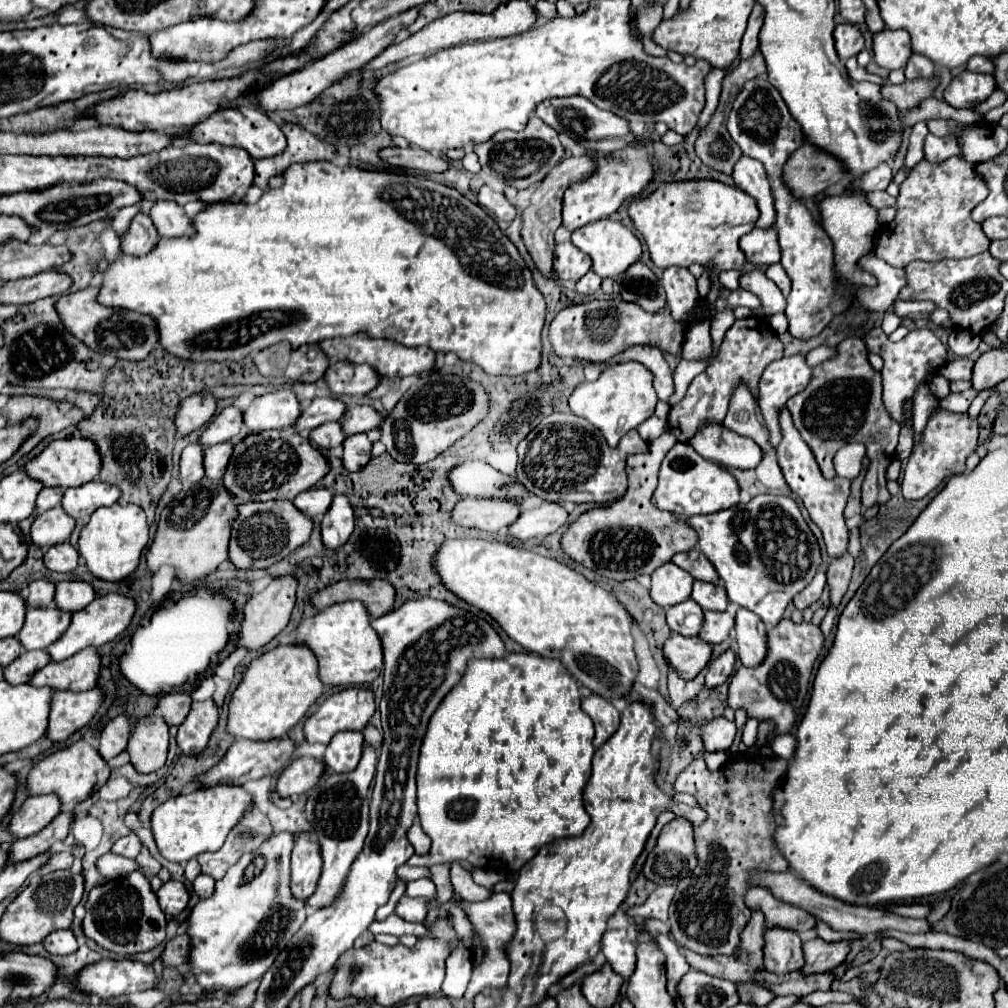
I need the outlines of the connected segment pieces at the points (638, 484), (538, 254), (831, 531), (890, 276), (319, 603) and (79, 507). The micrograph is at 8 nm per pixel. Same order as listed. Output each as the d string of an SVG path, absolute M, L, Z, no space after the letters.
M665 431L649 443L647 453L627 457L627 493L607 507L597 507L583 513L563 535L561 547L573 561L599 573L601 577L625 581L643 573L651 575L657 567L671 561L675 553L691 551L699 543L695 529L687 521L669 511L659 511L651 503L658 485L659 465L675 443L677 437L671 431Z
M589 151L589 153L581 155L581 157L567 157L567 159L563 159L535 187L535 191L531 195L531 205L521 215L521 219L523 219L523 229L521 229L523 243L525 243L527 251L529 251L535 267L541 271L543 277L555 277L555 273L553 273L555 271L553 269L553 247L555 247L553 233L561 225L561 201L563 201L563 193L565 193L565 189L571 183L579 183L579 181L589 179L595 173L597 161L599 161L599 153L593 153L593 151Z
M783 409L779 421L781 421L781 429L783 429L783 441L779 443L775 453L777 453L779 467L781 467L781 471L785 475L785 481L791 487L791 491L801 497L811 521L821 529L823 541L825 541L825 547L827 547L827 555L831 559L843 557L843 553L847 553L847 543L849 543L849 531L845 527L843 509L845 509L847 499L849 499L851 481L843 479L843 477L835 477L831 481L825 479L821 475L821 469L817 467L817 461L815 461L811 449L801 439L799 431L793 427L793 421L791 421L791 415L789 415L787 409Z
M875 255L865 257L863 261L859 261L859 265L863 269L871 271L879 281L879 285L875 289L859 291L859 303L869 311L885 313L887 309L891 309L895 305L901 289L907 285L905 271L899 267L891 267L889 263L885 263L883 259L879 259Z
M343 579L335 585L329 585L323 589L323 593L317 593L313 597L313 605L317 609L329 607L335 603L345 603L359 599L367 605L371 617L383 617L387 615L395 605L395 587L387 583L385 579L371 579L371 581L353 581Z
M89 481L81 487L65 489L61 505L76 520L76 523L82 521L85 525L99 507L115 505L119 497L121 497L119 487L103 481Z

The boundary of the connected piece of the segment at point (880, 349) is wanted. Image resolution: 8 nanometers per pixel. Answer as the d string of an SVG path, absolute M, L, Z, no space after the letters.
M871 329L871 333L867 333L867 337L865 337L865 343L871 353L881 355L885 361L883 371L881 371L881 375L883 375L883 403L891 411L891 417L901 423L903 401L913 397L917 385L925 381L929 371L939 369L947 361L947 347L929 329L909 331L909 335L905 339L901 339L899 343L889 341L889 337L881 329Z

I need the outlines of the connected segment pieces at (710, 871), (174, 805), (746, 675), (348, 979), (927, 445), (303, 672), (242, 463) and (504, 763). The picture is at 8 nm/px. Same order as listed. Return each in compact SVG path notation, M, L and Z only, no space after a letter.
M741 755L731 757L717 773L709 773L703 759L695 759L675 781L677 793L691 793L699 807L709 813L709 819L695 829L697 845L697 867L693 873L679 881L677 893L669 907L669 925L675 943L683 949L695 951L699 955L731 955L739 943L739 935L749 921L749 907L745 903L745 893L755 885L753 871L773 871L783 873L789 863L783 859L775 847L775 815L773 815L773 793L781 787L787 773L787 761L781 757L761 757L761 755Z
M235 785L199 787L193 793L181 793L167 799L153 811L151 829L155 835L155 843L161 855L175 863L189 861L205 851L217 851L223 847L227 833L245 817L251 805L253 795Z
M783 619L779 625L769 627L767 635L769 635L767 661L763 661L759 669L741 667L735 671L729 685L729 707L745 709L747 717L757 719L759 723L771 721L775 725L773 733L767 737L767 745L771 745L777 735L789 733L801 715L813 665L823 649L823 635L821 629L815 627L813 623L803 621L801 625L795 625L789 619Z
M439 919L431 927L435 937L419 937L415 949L407 949L403 945L387 947L377 941L361 947L349 949L335 963L335 975L329 985L329 997L335 1001L341 999L365 999L383 1007L393 1007L403 1003L415 995L431 997L441 989L445 979L445 959L449 955L449 943L455 945L457 935L447 925L447 919Z
M935 409L927 421L927 427L921 433L919 443L913 447L903 481L901 493L905 499L923 499L933 489L937 489L947 477L965 471L965 459L977 447L979 423L969 419L967 413L951 413L945 409Z
M303 643L279 645L253 659L229 703L227 731L235 737L253 741L285 737L323 695L325 685L317 669L315 653Z
M295 427L247 435L235 445L223 483L239 501L293 501L301 491L311 489L329 473L327 457L315 449L309 439L301 437Z
M511 653L503 659L471 659L467 661L465 675L461 677L459 685L447 693L447 697L441 701L439 709L435 711L435 717L431 717L431 725L425 733L421 755L419 755L419 769L417 769L417 807L419 807L419 821L423 831L431 837L431 851L425 857L411 857L409 865L423 865L431 867L435 863L453 863L457 859L465 859L471 865L479 865L485 869L495 871L519 871L531 857L537 855L537 851L555 841L565 837L579 837L585 827L589 825L589 815L583 807L583 787L591 775L591 757L593 757L593 721L591 717L581 709L581 693L579 683L575 677L567 671L567 667L553 657L541 657L531 653Z

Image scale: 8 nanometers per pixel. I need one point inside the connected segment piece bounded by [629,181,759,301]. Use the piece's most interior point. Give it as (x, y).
(690, 222)

